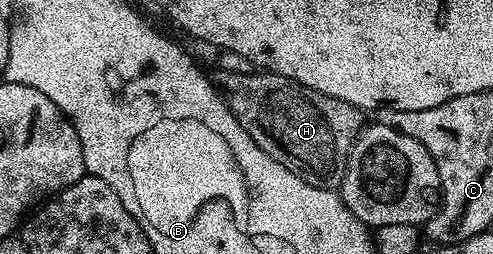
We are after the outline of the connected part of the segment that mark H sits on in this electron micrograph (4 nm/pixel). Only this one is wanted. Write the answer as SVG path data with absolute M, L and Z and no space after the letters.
M216 71L210 75L218 97L234 113L238 125L278 165L286 165L302 181L315 187L339 188L348 154L366 126L365 112L271 71L249 72L243 75L240 71Z

